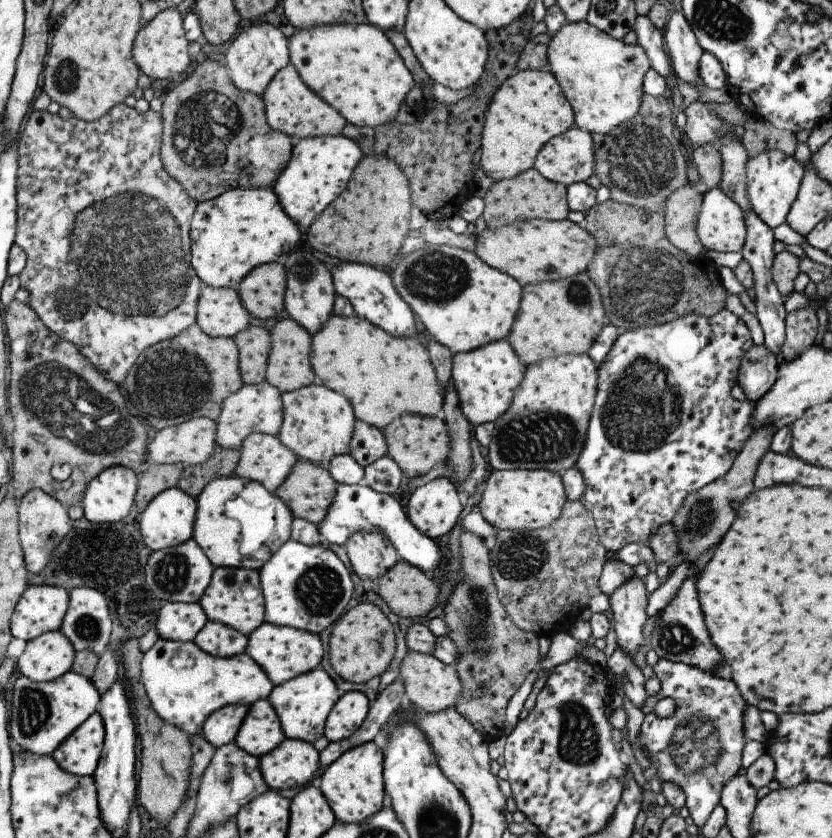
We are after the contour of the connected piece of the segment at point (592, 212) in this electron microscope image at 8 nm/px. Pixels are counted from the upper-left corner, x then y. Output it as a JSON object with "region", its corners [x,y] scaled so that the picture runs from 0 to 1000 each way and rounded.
{"region":[[[732,236],[703,252],[702,259],[702,273],[714,284],[716,295],[712,310],[701,323],[719,344],[732,387],[743,394],[793,388],[831,374],[852,379],[870,368],[873,348],[864,335],[862,319],[850,307],[831,307],[813,297],[802,286],[797,274],[796,252],[780,253],[770,247],[743,242]]]}

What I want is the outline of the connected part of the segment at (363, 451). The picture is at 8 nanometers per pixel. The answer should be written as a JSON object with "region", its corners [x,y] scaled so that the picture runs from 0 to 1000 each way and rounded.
{"region":[[[428,501],[422,518],[418,541],[431,556],[440,557],[464,542],[463,521],[456,511]]]}

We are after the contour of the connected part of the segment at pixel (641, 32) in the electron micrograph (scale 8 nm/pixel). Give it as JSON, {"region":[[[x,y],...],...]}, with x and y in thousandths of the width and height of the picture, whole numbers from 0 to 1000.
{"region":[[[764,18],[762,24],[764,53],[768,54],[778,66],[781,80],[799,94],[804,89],[805,74],[803,67],[797,62],[797,47],[794,38],[780,24],[779,18]]]}

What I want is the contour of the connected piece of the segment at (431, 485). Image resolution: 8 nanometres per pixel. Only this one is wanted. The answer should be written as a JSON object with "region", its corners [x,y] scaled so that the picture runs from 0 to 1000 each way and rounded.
{"region":[[[525,569],[495,585],[488,601],[494,625],[517,643],[537,637],[549,623],[555,601],[537,569]]]}

